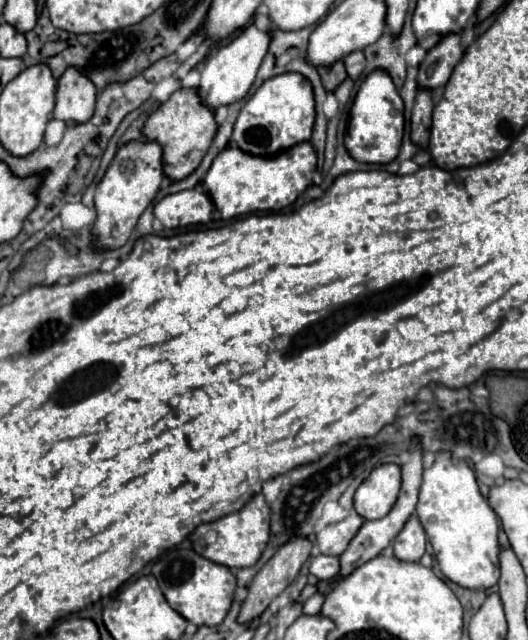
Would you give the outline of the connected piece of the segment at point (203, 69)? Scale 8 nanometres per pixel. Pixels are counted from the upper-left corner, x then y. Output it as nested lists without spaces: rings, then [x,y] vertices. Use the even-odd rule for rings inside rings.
[[[250,23],[240,35],[236,35],[228,45],[216,49],[206,61],[204,65],[200,65],[200,87],[198,87],[198,95],[202,97],[202,103],[208,105],[210,109],[216,109],[220,105],[228,105],[234,101],[240,101],[246,97],[246,93],[250,91],[256,73],[262,65],[264,53],[268,53],[268,45],[272,41],[272,31],[260,31],[254,23]]]

